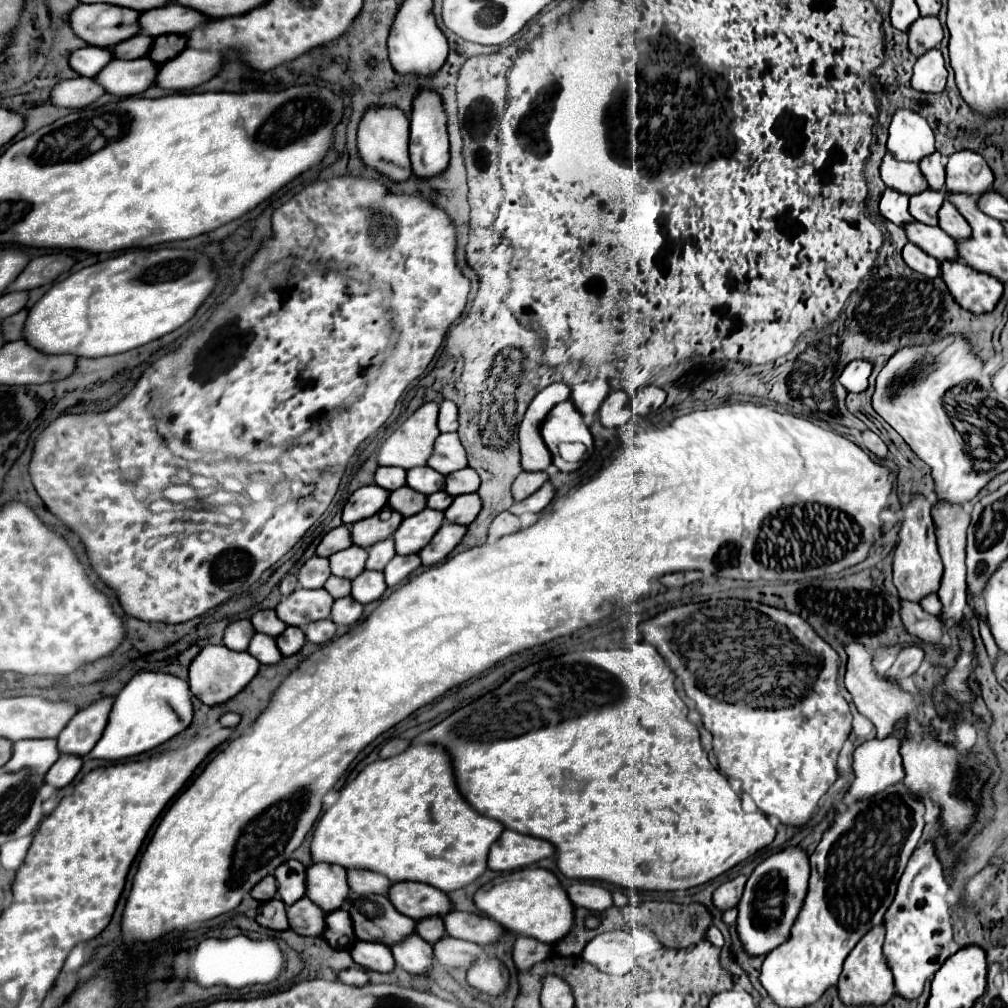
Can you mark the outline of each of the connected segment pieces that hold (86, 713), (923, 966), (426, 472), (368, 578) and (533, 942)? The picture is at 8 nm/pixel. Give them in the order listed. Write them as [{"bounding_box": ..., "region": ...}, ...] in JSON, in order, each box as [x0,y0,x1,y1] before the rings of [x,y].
[{"bounding_box":[57,697,113,757],"region":[[[101,697],[89,707],[77,711],[75,717],[67,723],[67,727],[57,737],[59,751],[85,757],[101,739],[111,705],[113,705],[113,697]]]},{"bounding_box":[883,839,953,999],"region":[[[931,839],[919,841],[917,849],[913,851],[905,867],[905,873],[899,879],[897,895],[891,907],[887,909],[883,921],[887,927],[883,953],[895,977],[895,991],[905,999],[919,997],[927,977],[933,977],[935,971],[939,971],[939,967],[951,955],[949,945],[953,941],[953,929],[951,929],[949,905],[945,899],[949,885],[945,881],[943,865],[935,849],[937,845]]]},{"bounding_box":[407,467,445,495],"region":[[[415,467],[415,469],[409,469],[407,471],[407,485],[419,493],[425,493],[425,495],[431,495],[439,489],[443,489],[445,485],[445,477],[441,473],[437,473],[435,469],[431,467]]]},{"bounding_box":[351,571,387,605],"region":[[[363,571],[351,583],[353,583],[351,597],[355,597],[355,601],[359,601],[363,605],[377,601],[387,589],[387,583],[385,583],[385,577],[381,571]]]},{"bounding_box":[513,937,553,971],"region":[[[519,937],[513,945],[513,961],[515,961],[517,971],[527,971],[535,963],[545,961],[551,955],[553,955],[553,947],[533,937]]]}]

